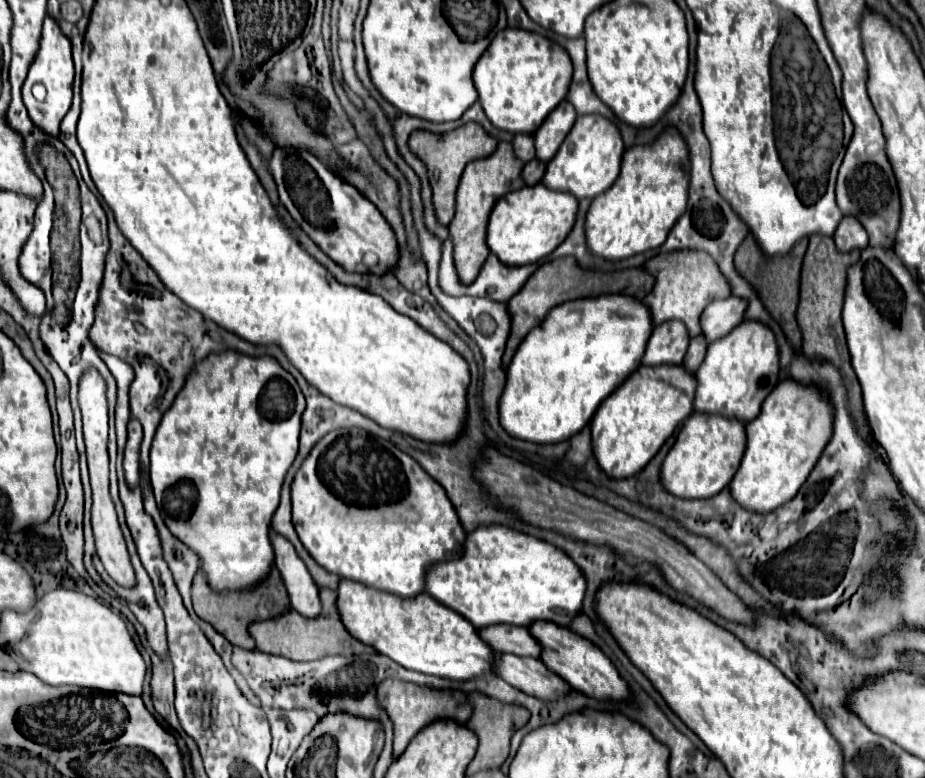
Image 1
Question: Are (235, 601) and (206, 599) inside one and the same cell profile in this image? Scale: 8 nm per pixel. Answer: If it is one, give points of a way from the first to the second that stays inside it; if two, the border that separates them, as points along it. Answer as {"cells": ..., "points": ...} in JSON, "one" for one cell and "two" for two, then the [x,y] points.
{"cells":"one","points":[[220,600]]}

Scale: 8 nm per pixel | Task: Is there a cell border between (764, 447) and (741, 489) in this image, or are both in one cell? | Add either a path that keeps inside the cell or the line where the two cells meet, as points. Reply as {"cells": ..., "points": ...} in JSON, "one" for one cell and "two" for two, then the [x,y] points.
{"cells":"one","points":[[751,470]]}

